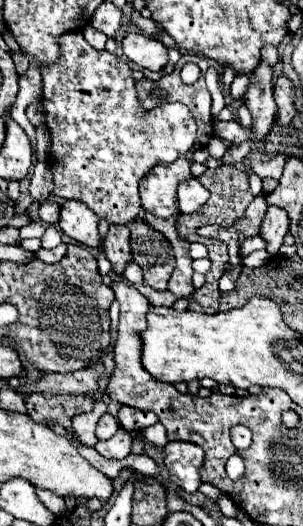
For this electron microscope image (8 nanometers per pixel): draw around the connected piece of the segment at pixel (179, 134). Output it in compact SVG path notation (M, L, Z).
M64 33L60 37L60 59L54 65L42 65L42 85L44 85L44 99L42 99L42 109L46 111L46 127L50 131L52 137L52 147L50 147L50 161L48 167L54 175L54 195L62 197L62 199L76 199L76 201L84 201L98 217L108 219L108 223L118 223L118 225L126 225L128 221L132 221L134 217L140 215L140 195L138 195L138 183L140 179L148 173L148 169L152 169L154 165L158 165L160 161L164 163L172 163L176 161L180 155L188 153L192 149L192 145L196 143L196 121L190 113L190 109L186 105L180 103L164 103L162 107L154 107L150 111L142 109L138 103L138 93L134 89L134 77L132 77L132 69L119 57L108 51L98 51L84 41L82 33Z

